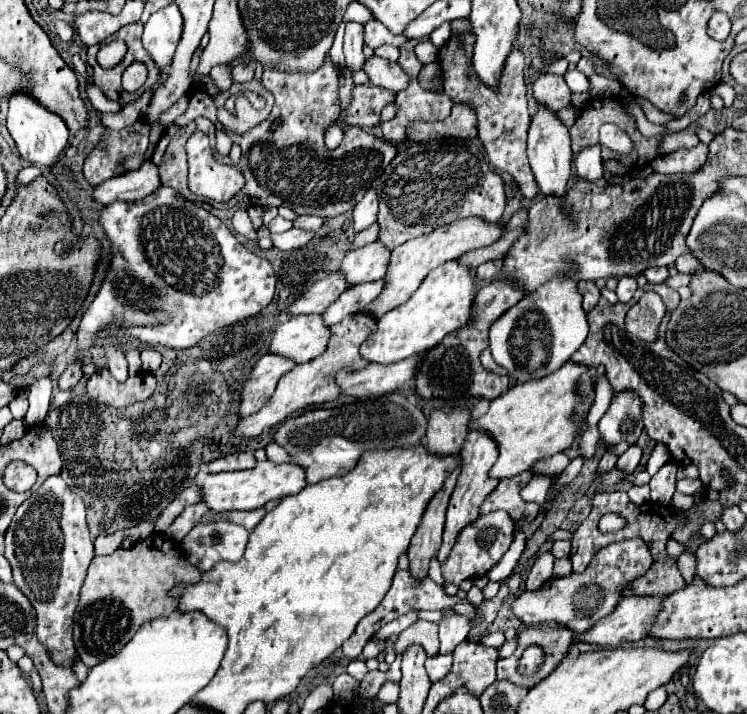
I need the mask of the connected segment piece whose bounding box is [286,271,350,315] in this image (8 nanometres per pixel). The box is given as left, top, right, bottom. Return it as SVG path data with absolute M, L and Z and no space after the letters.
M334 271L328 277L316 281L304 295L300 295L286 311L292 315L300 313L324 313L330 303L334 303L342 291L346 291L350 283L346 283L346 277L342 271Z

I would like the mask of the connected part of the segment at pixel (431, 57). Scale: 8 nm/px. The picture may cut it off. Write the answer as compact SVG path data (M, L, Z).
M422 41L416 45L416 57L420 63L432 63L438 59L438 49L430 41Z

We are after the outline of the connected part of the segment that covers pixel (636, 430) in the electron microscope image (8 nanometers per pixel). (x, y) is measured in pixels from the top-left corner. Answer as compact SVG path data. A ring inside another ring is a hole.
M630 391L616 395L598 423L600 441L604 441L606 445L616 445L620 441L634 445L642 429L640 403L638 399L634 399L634 395L630 395Z

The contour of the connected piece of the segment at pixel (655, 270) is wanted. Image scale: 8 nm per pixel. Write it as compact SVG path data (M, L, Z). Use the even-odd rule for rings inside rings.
M652 267L652 269L646 269L644 275L650 283L664 283L668 279L668 267Z

